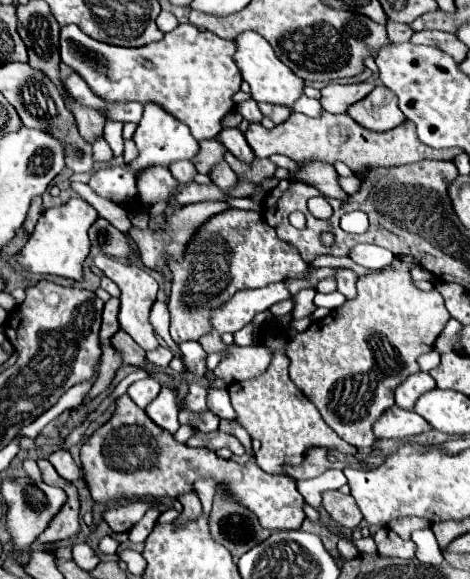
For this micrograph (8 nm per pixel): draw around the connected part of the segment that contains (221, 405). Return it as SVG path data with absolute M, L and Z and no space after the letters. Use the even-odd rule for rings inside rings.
M208 388L208 408L220 418L236 418L236 414L230 406L226 388L222 388L222 390L210 390Z

